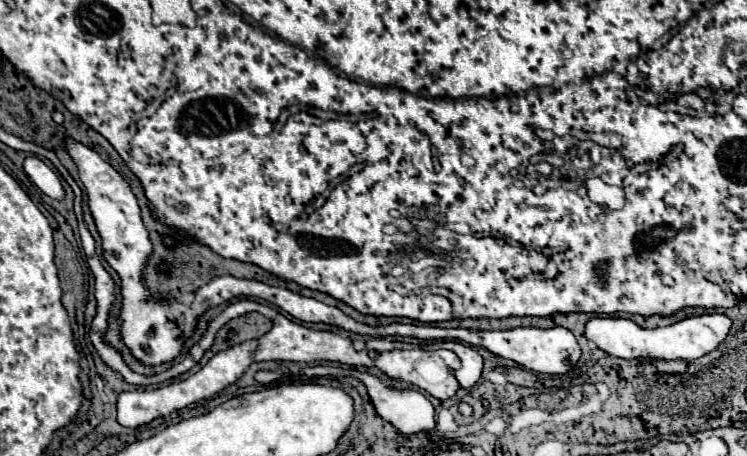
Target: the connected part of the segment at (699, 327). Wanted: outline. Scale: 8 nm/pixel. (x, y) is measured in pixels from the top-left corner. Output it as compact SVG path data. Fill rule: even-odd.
M703 314L691 316L667 328L641 328L633 320L599 316L591 318L585 326L585 336L597 344L597 348L605 350L611 356L633 360L633 358L651 358L651 360L697 360L709 352L713 352L729 334L731 320L723 314Z

